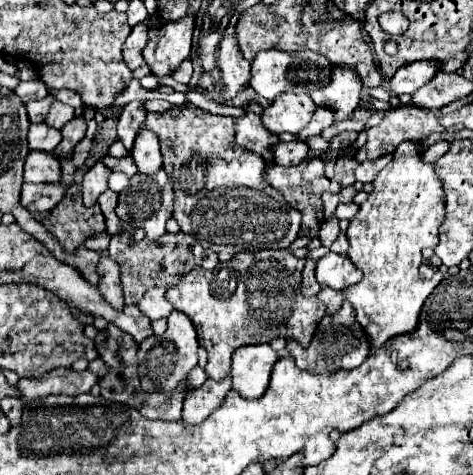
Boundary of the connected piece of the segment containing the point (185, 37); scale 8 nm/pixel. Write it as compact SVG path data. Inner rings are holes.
M186 16L176 22L164 24L156 38L150 38L144 48L144 60L150 66L152 74L166 78L176 70L192 50L192 30L194 16Z

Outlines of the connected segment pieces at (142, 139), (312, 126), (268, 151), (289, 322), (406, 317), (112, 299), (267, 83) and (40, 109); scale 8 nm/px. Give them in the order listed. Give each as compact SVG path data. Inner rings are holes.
M140 132L136 136L136 142L134 142L134 148L130 154L132 154L140 174L150 176L162 168L160 144L158 144L156 134L152 134L152 132Z
M317 107L311 122L296 134L296 140L305 141L320 135L326 127L333 123L333 112L329 108Z
M252 102L252 104L244 106L244 108L246 108L246 118L238 120L236 142L244 150L262 154L262 158L266 160L264 170L270 170L274 166L274 162L272 162L272 146L276 146L280 142L280 138L274 136L274 134L268 134L268 130L264 130L264 126L260 122L262 108L258 104Z
M260 250L260 252L240 252L228 262L218 262L214 270L202 270L196 268L190 274L186 274L178 286L166 290L168 302L172 302L172 308L186 314L198 334L200 346L208 352L208 364L206 374L214 380L224 380L230 376L230 358L232 352L240 346L250 344L264 344L274 338L292 338L300 346L308 346L320 318L326 314L326 306L318 298L304 298L300 294L300 282L302 282L302 268L304 260L294 258L286 250Z
M406 142L396 148L392 162L376 176L372 194L360 206L358 214L350 220L350 226L346 230L346 236L350 242L348 258L364 274L364 278L354 286L344 288L342 294L352 304L356 312L356 322L362 326L372 350L378 350L380 346L384 346L384 342L400 334L410 334L410 330L416 330L424 300L444 278L440 270L437 270L430 280L422 280L418 274L418 266L422 260L422 248L438 244L438 228L444 218L442 196L444 196L444 190L442 190L438 176L434 174L432 164L422 164L418 144Z
M102 258L100 264L100 284L98 290L106 298L106 302L114 310L124 308L124 294L122 294L122 282L120 282L120 268L112 258Z
M264 50L252 62L252 78L250 86L266 100L274 100L278 94L294 92L294 94L310 94L320 86L328 84L328 76L332 76L332 64L324 54L316 54L314 50L304 52L280 52L280 50Z
M46 96L46 98L40 100L40 102L28 102L28 104L26 104L30 122L42 122L44 116L46 116L46 112L48 112L48 108L50 108L50 104L52 104L52 100L54 100L52 96Z

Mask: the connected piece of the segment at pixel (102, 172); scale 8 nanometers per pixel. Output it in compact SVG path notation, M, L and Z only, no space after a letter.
M96 162L96 164L84 174L84 180L82 180L84 206L94 206L94 204L98 202L98 196L108 190L108 182L106 182L108 176L110 176L110 170L108 170L102 162Z

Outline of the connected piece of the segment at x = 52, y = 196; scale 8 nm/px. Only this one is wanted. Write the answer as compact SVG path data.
M24 184L22 186L22 196L20 196L20 204L36 214L36 212L48 212L54 210L60 200L64 198L64 188L62 184L54 184L54 186L44 186L44 184Z

